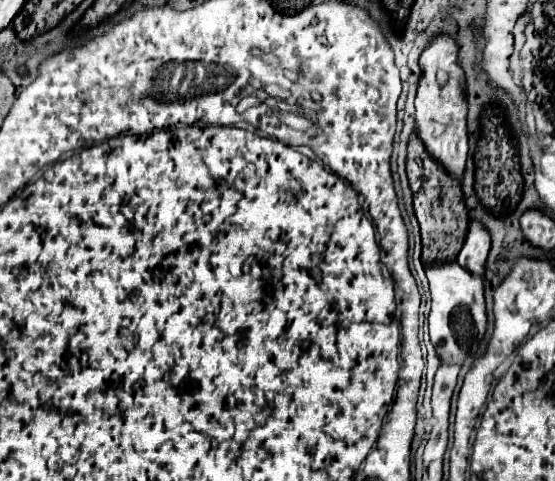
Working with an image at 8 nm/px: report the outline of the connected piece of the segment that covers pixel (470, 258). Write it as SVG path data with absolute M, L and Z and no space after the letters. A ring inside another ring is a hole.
M470 220L464 246L462 246L462 250L456 258L458 264L462 268L466 268L468 272L472 272L472 274L484 276L482 270L486 268L488 252L490 252L490 234L488 234L488 230L480 222Z

